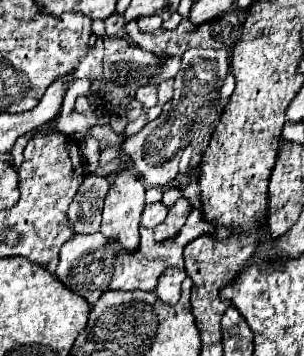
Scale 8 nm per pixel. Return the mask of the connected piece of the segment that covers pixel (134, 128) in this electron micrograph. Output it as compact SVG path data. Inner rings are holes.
M143 107L143 113L141 113L135 121L131 121L131 123L127 125L127 135L125 135L125 137L135 135L135 133L137 133L137 131L141 131L145 125L147 125L147 107Z

